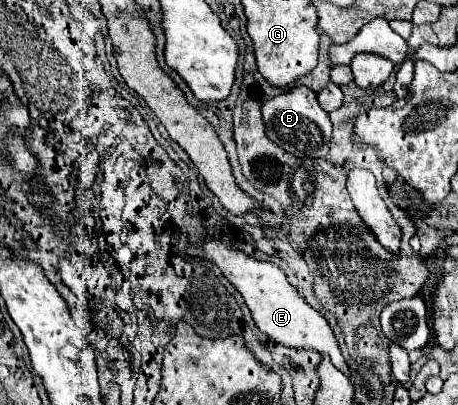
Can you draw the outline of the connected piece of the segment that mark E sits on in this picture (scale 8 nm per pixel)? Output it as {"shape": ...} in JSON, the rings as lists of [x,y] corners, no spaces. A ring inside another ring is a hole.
{"shape":[[[210,238],[210,240],[204,242],[204,246],[194,246],[192,244],[188,248],[188,254],[212,260],[222,270],[222,274],[230,280],[230,284],[242,294],[246,306],[252,312],[252,320],[260,328],[260,332],[264,332],[266,336],[270,336],[272,340],[276,340],[276,342],[280,342],[280,344],[284,344],[288,348],[314,350],[320,356],[328,356],[330,362],[346,378],[350,378],[352,382],[356,382],[356,380],[362,382],[362,376],[344,362],[344,356],[342,356],[342,352],[338,348],[336,334],[330,328],[328,320],[318,310],[314,310],[304,300],[304,296],[286,280],[286,274],[284,274],[282,268],[278,268],[276,264],[258,262],[258,260],[246,256],[228,238],[218,238],[218,240]]]}

